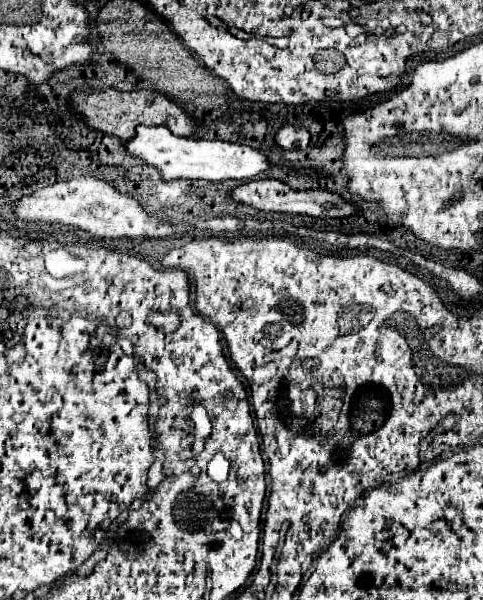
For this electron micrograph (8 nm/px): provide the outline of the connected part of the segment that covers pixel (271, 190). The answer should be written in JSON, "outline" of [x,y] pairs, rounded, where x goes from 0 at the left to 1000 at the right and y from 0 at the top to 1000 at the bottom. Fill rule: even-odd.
{"outline":[[[534,298],[534,302],[493,308],[472,322],[472,328],[489,338],[501,338],[501,342],[513,342],[513,345],[526,345],[526,348],[538,348],[538,352],[642,358],[642,362],[720,362],[737,352],[725,338],[708,335],[696,322],[679,322],[679,318],[667,318],[667,315],[609,318],[588,302],[576,302],[576,298]]]}

